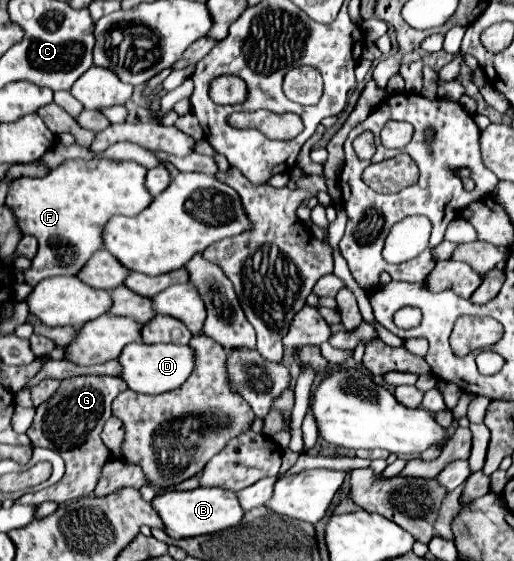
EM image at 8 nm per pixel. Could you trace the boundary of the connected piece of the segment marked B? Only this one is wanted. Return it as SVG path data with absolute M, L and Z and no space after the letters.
M196 488L190 492L168 492L164 496L154 498L152 506L160 514L166 526L164 528L166 534L176 540L226 530L230 526L236 526L244 516L244 510L238 502L236 492L230 492L226 488Z

